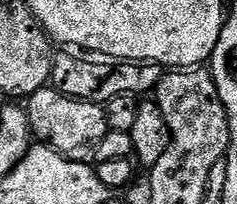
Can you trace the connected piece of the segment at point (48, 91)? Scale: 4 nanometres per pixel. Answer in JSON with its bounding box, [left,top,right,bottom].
[24,84,110,163]

